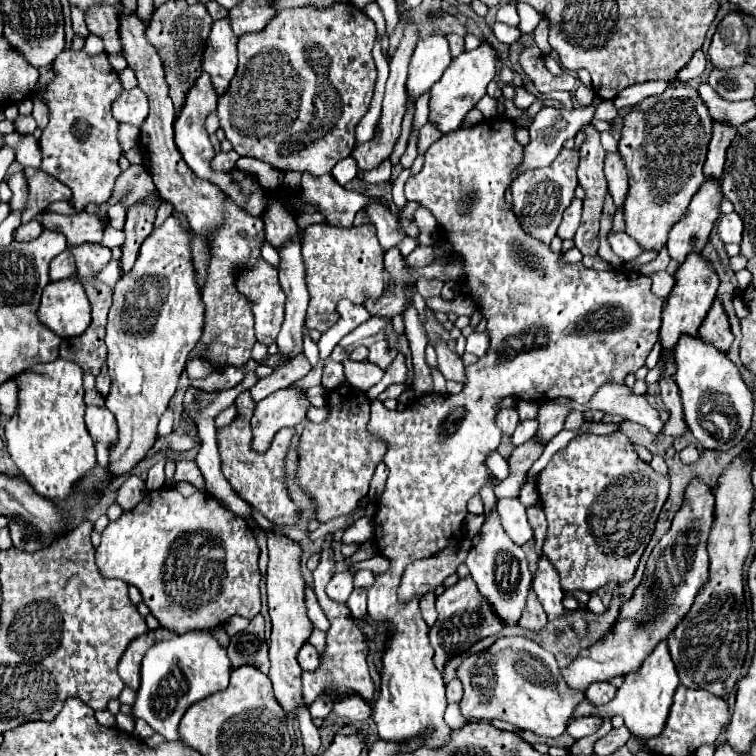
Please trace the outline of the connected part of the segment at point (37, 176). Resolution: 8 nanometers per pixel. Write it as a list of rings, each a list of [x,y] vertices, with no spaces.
[[[28,168],[26,178],[30,186],[30,198],[28,198],[28,206],[24,208],[24,222],[38,216],[50,202],[70,198],[68,186],[64,186],[62,182],[58,182],[56,178],[52,178],[40,168],[38,170]]]

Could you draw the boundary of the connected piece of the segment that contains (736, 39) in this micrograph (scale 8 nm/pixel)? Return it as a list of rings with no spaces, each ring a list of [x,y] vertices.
[[[740,12],[728,14],[720,24],[708,48],[708,60],[716,70],[740,68],[746,64],[748,28]]]

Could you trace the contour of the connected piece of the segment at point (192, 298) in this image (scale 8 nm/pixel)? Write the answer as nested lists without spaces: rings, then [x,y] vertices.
[[[168,216],[162,226],[152,228],[134,268],[116,284],[106,328],[108,372],[112,378],[106,408],[118,422],[118,442],[110,454],[110,476],[130,472],[152,448],[158,420],[176,392],[190,350],[202,336],[204,302],[196,282],[190,242],[192,232],[182,226],[180,218]]]

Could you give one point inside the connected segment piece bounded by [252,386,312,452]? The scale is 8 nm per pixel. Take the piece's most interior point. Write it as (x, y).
(287, 407)

